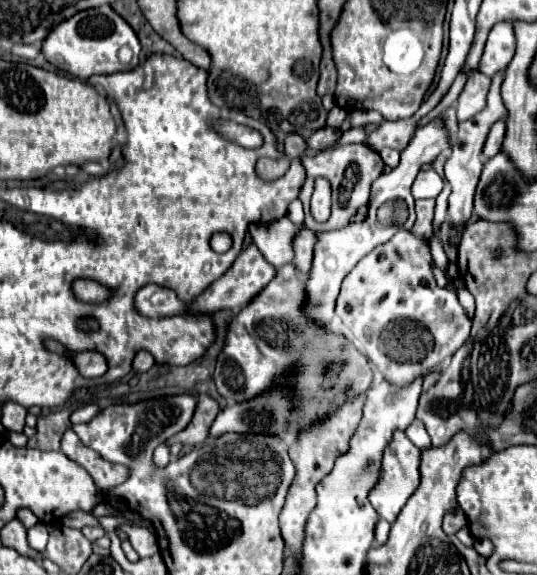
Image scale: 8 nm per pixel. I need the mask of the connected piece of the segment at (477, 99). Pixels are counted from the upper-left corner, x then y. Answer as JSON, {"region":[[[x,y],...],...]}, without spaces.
{"region":[[[474,70],[468,76],[468,82],[458,96],[458,120],[470,118],[472,114],[476,114],[484,106],[488,86],[490,86],[490,78],[484,76],[482,72]]]}

